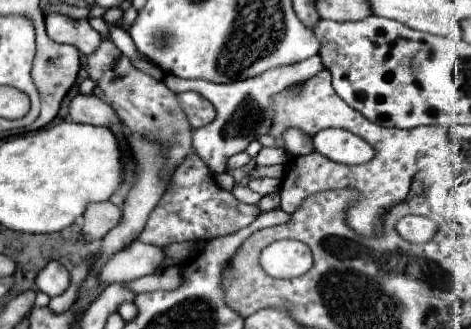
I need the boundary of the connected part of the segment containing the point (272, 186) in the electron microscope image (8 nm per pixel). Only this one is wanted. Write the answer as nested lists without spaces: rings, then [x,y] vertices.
[[[259,178],[259,180],[251,180],[249,188],[255,190],[255,192],[259,192],[261,196],[265,196],[265,194],[277,192],[279,184],[281,184],[281,180],[277,180],[277,178]]]

